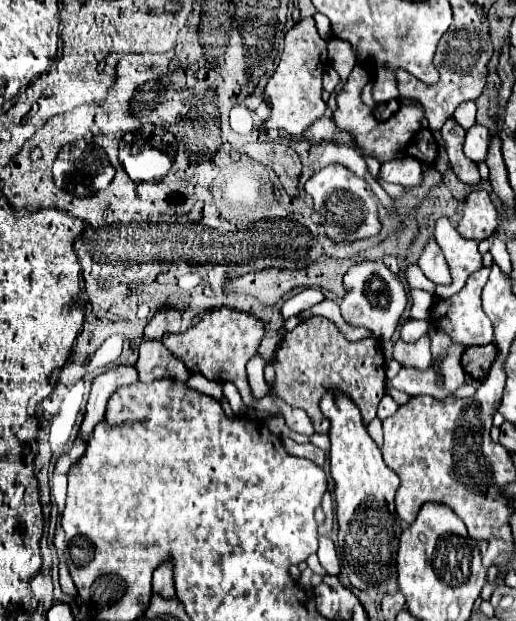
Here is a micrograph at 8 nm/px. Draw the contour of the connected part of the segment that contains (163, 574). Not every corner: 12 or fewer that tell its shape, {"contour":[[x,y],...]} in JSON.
{"contour":[[167,558],[153,572],[153,592],[175,596],[173,562]]}

